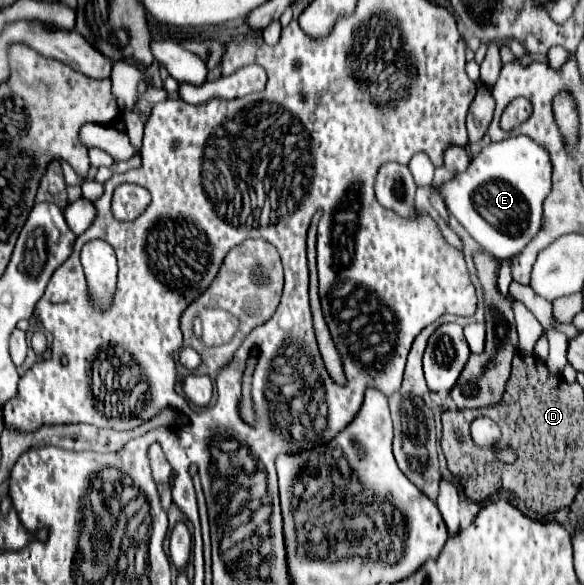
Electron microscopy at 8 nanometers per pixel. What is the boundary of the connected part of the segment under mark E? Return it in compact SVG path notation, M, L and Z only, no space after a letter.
M515 136L485 146L461 174L449 180L441 194L451 214L465 230L497 260L521 252L539 232L543 220L543 200L551 190L549 152L529 136Z

